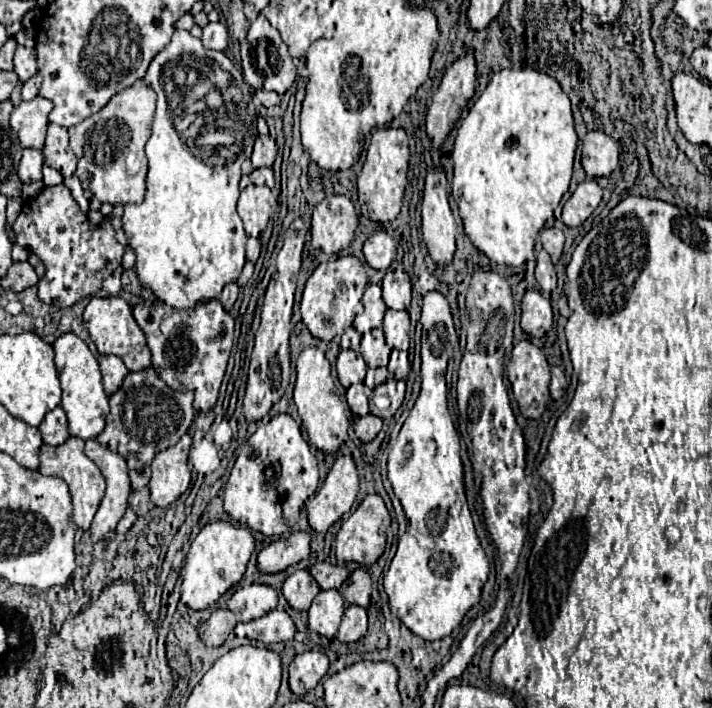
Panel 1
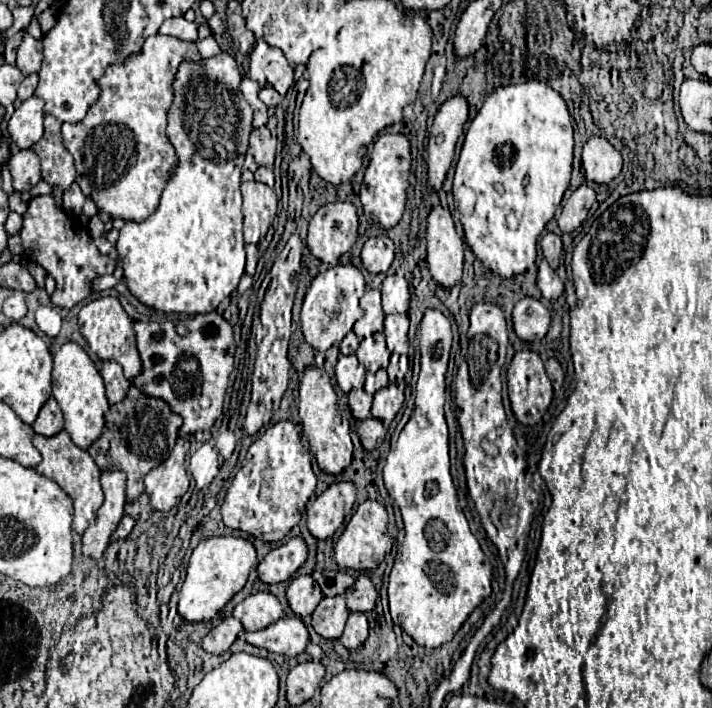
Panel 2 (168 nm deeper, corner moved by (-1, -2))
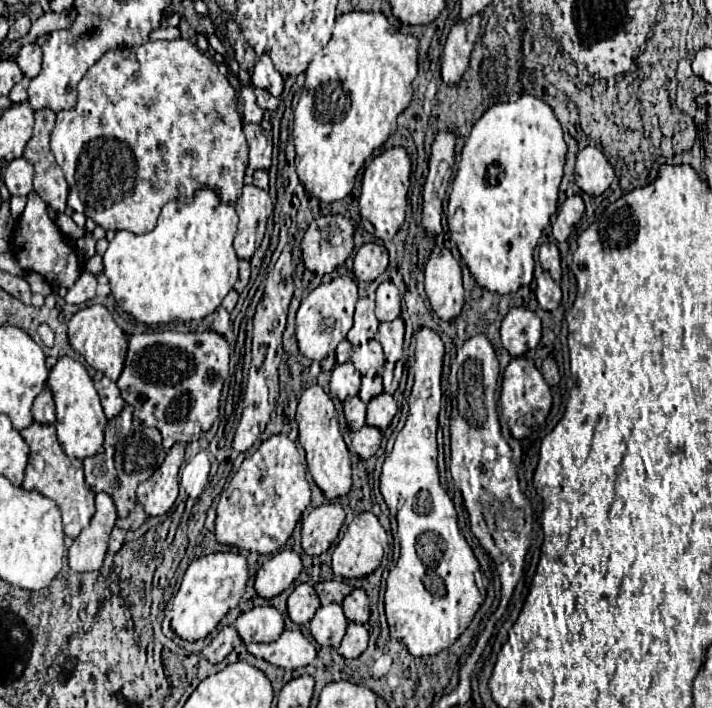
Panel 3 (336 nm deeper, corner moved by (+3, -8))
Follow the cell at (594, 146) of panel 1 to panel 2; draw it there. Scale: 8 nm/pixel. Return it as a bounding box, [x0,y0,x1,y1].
[583,136,621,184]

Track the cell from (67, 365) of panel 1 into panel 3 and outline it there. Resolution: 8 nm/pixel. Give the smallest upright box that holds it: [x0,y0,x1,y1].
[47,356,107,460]

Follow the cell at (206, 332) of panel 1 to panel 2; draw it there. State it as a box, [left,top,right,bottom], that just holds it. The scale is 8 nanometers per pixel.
[135,310,235,436]

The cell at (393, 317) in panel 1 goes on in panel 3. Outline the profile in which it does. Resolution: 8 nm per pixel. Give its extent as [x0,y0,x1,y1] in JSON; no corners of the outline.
[375,318,405,362]

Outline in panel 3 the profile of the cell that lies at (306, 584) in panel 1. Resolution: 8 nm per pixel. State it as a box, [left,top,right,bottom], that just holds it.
[287,584,321,626]

